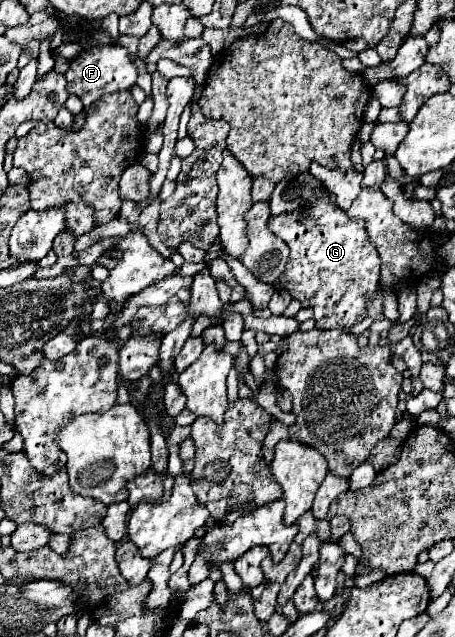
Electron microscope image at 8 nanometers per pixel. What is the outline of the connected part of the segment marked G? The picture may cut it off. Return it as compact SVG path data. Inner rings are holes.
M322 191L310 207L268 219L270 231L290 247L290 257L278 279L278 287L286 289L302 307L314 311L316 329L320 331L360 323L366 317L368 297L378 289L380 279L380 257L366 233L366 223L362 219L350 219L328 197Z

